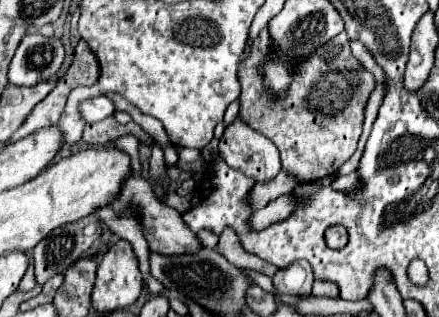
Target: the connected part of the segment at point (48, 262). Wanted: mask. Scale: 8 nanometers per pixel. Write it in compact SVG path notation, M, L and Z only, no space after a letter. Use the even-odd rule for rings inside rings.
M88 215L52 233L54 233L52 237L42 239L32 249L36 265L36 281L40 283L48 281L56 273L62 273L66 267L72 265L76 257L80 257L80 253L92 247L102 233L102 223L96 215Z

